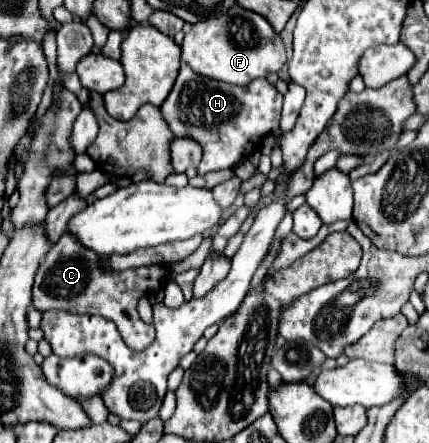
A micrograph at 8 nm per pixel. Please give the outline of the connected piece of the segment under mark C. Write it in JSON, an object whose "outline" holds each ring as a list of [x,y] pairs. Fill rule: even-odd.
{"outline":[[[63,235],[49,249],[49,253],[43,257],[37,269],[35,285],[33,285],[33,307],[39,311],[61,309],[69,313],[101,315],[119,327],[123,341],[131,349],[141,351],[149,343],[153,343],[155,329],[143,323],[141,317],[137,315],[137,301],[141,299],[141,295],[151,297],[161,285],[165,285],[169,279],[169,271],[163,265],[151,265],[151,267],[127,269],[121,273],[103,273],[99,261],[101,255],[81,247],[77,239]]]}

